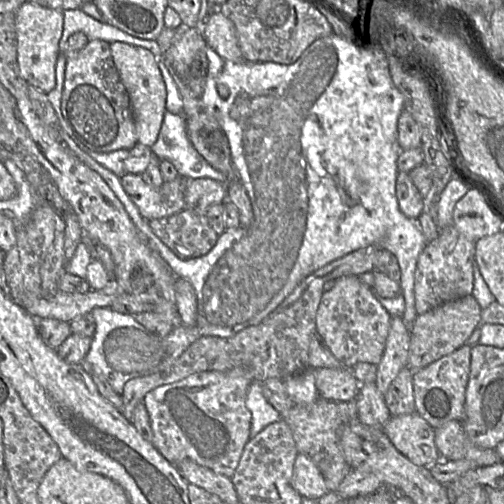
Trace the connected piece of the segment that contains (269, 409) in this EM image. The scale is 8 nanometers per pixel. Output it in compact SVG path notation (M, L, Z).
M253 381L249 385L246 406L251 412L250 439L267 425L281 419L281 414L265 399L262 382Z

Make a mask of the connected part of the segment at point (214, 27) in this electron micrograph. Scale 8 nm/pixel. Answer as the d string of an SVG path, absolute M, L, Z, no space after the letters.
M219 9L210 16L203 37L220 57L235 63L250 62L242 56L233 22Z

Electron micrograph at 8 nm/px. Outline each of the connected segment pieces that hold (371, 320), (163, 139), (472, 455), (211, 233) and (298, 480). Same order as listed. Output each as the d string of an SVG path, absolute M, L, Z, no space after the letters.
M343 276L334 286L323 292L316 313L316 333L344 367L352 369L359 362L378 365L382 359L392 316L375 298L372 290L358 276Z
M166 110L156 142L150 147L158 160L168 160L187 179L210 178L227 184L229 179L214 169L194 148L187 135L186 117Z
M450 420L439 428L436 428L435 444L442 460L456 461L467 459L473 461L475 463L475 467L491 466L502 461L501 457L495 449L480 448L473 444L465 434L462 421Z
M189 210L150 220L149 226L154 234L182 260L207 254L219 238L204 216Z
M304 454L295 458L292 486L304 498L318 500L328 489L324 478L314 462Z

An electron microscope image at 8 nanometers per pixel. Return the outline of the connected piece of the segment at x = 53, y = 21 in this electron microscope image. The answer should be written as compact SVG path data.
M24 2L15 11L17 62L21 77L37 90L47 94L56 85L55 66L63 31L63 11Z

